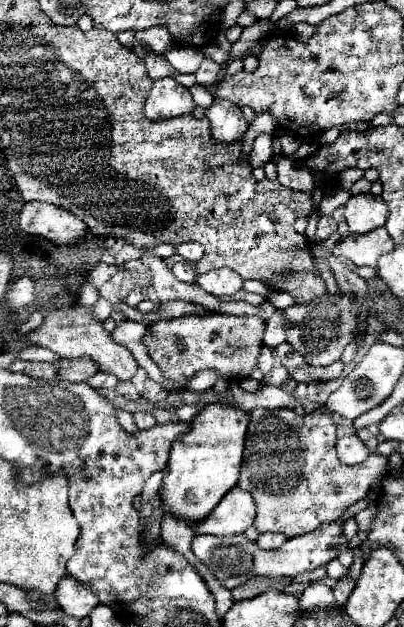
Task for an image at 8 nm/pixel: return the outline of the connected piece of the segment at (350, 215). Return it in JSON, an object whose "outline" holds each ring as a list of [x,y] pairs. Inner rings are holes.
{"outline":[[[373,194],[351,196],[345,204],[345,220],[349,224],[349,232],[371,232],[373,228],[381,228],[385,224],[387,204],[381,196]]]}

